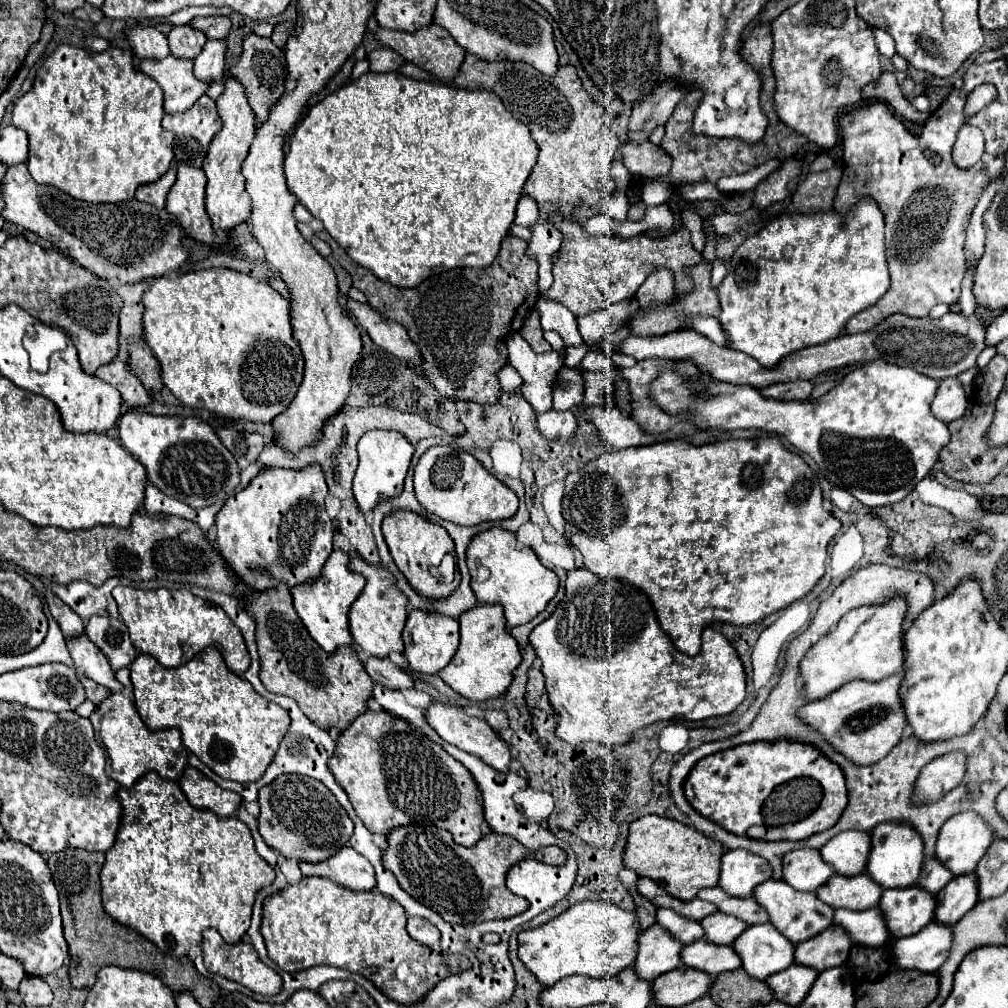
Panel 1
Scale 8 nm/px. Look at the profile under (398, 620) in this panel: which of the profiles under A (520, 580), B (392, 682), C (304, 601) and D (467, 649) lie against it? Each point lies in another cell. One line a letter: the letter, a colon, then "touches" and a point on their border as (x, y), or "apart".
A: apart
B: touches (376, 656)
C: touches (356, 598)
D: apart

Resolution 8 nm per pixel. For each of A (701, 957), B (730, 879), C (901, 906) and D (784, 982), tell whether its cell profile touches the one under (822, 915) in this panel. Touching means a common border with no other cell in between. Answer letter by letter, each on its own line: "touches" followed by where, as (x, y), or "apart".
A: apart
B: touches (759, 884)
C: apart
D: apart

